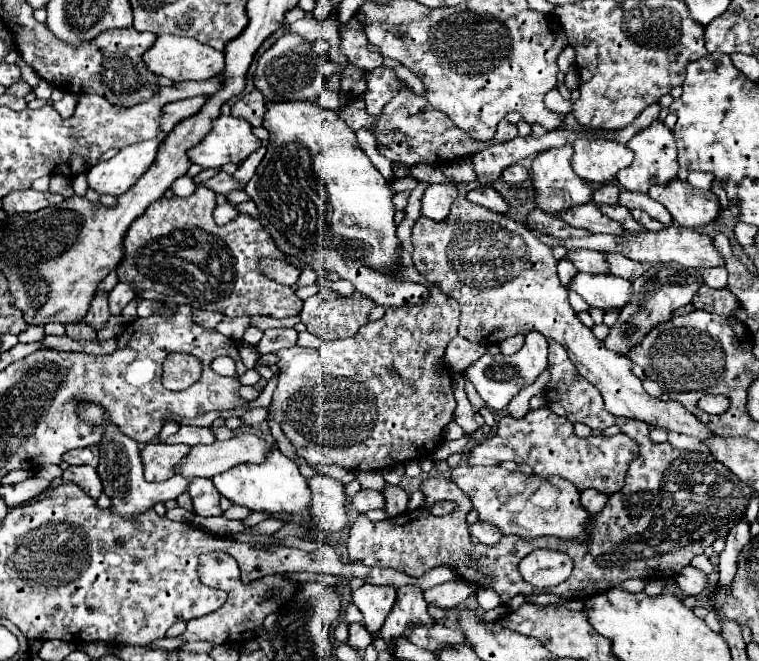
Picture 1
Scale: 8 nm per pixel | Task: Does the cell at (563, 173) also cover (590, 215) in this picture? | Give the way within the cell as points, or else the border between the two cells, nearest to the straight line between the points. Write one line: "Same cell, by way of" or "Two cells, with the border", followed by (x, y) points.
Two cells, with the border (557, 215), (558, 213), (560, 213), (560, 211), (572, 208), (576, 205), (583, 205), (584, 203), (589, 203), (590, 201), (592, 201)

